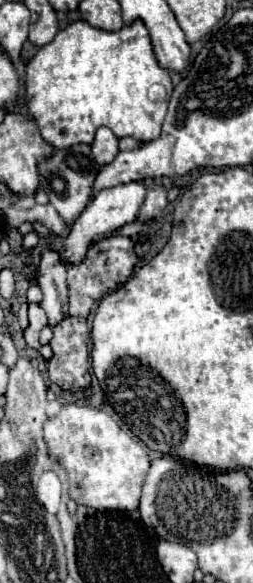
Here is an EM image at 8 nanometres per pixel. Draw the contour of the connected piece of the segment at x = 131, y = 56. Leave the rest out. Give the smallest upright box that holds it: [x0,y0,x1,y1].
[25,19,173,149]

